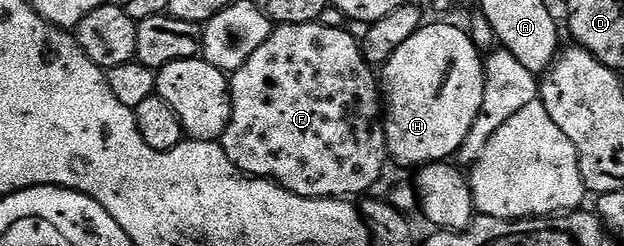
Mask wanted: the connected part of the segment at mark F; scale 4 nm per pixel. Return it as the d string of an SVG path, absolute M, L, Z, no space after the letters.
M318 21L294 26L278 25L269 39L260 44L259 48L252 52L250 58L236 70L231 78L233 92L231 120L219 140L220 146L227 152L227 160L231 160L235 168L239 168L244 174L254 178L268 178L304 198L348 199L353 196L349 194L365 196L372 191L369 189L380 180L381 173L385 170L385 162L387 163L383 98L379 93L379 78L374 67L370 66L369 61L366 60L360 41L356 37L353 39L347 31L348 29L345 28L327 28Z

